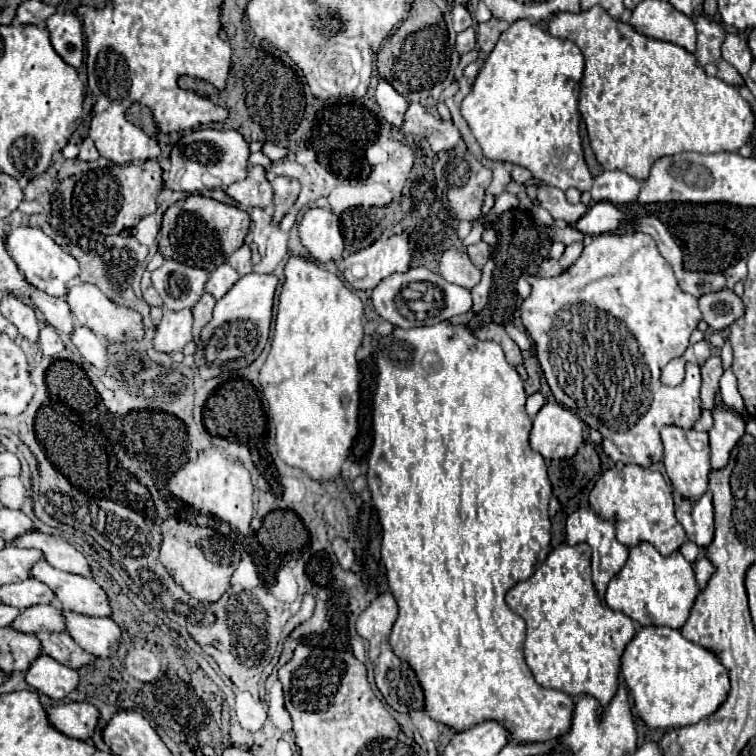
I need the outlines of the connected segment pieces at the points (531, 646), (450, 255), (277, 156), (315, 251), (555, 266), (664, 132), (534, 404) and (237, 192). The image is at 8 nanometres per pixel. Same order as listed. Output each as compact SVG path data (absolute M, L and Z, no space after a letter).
M561 544L557 546L547 560L535 570L529 580L517 582L507 592L507 604L513 612L517 612L527 622L527 638L525 638L525 662L533 672L537 684L543 688L563 690L569 696L577 698L581 694L589 694L597 698L603 706L611 702L617 692L619 678L619 660L635 636L635 622L623 614L609 608L603 608L599 594L591 582L591 548L589 544Z
M447 250L439 260L439 274L453 284L471 290L481 280L481 270L463 250Z
M265 144L265 146L263 146L263 152L265 152L273 162L283 160L285 156L289 156L289 154L291 154L291 150L289 150L289 148L281 148L281 146L275 146L275 144Z
M311 208L305 212L299 224L299 240L321 264L339 260L345 250L339 218L325 208Z
M553 258L543 260L541 266L539 266L539 276L547 276L547 278L551 278L551 276L559 276L561 272L563 272L563 268L561 268L559 262L553 260Z
M601 6L585 12L557 12L549 20L549 34L573 40L585 56L585 72L581 80L579 112L585 120L591 148L597 162L605 170L621 170L637 180L649 176L653 160L677 152L735 152L755 128L749 102L745 102L735 86L711 78L697 64L697 58L685 48L639 34L631 24L615 20Z
M535 392L535 394L527 396L527 402L525 402L525 412L533 418L533 416L541 410L541 406L543 406L543 404L545 404L543 394L541 394L541 392Z
M251 166L249 176L241 182L231 184L225 192L243 208L273 208L273 188L263 166Z

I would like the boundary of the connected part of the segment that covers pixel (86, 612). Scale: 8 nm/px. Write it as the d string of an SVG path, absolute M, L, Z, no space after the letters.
M47 562L33 566L33 578L45 582L67 612L83 616L111 616L111 606L105 590L85 576L63 572Z

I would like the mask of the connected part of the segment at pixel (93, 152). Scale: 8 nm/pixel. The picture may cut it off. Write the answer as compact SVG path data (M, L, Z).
M89 136L81 142L77 158L79 160L97 160L99 158L99 152L97 152L97 148L95 148L95 144L93 144L93 140Z

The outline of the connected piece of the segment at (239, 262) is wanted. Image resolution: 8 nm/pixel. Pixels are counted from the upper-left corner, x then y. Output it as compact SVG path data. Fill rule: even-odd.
M243 244L241 248L237 248L237 250L229 256L227 262L239 272L239 276L245 276L245 274L253 272L253 264L251 264L251 248L249 248L247 244Z

